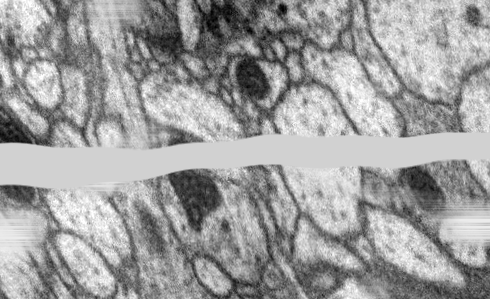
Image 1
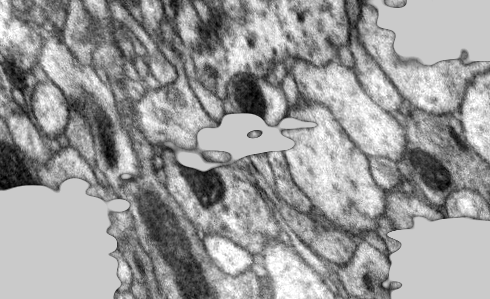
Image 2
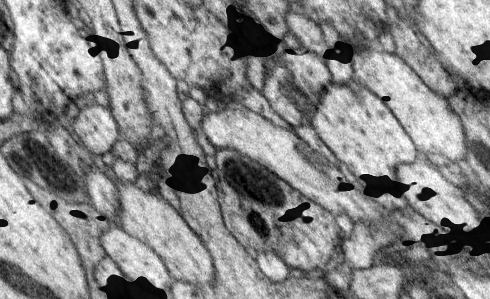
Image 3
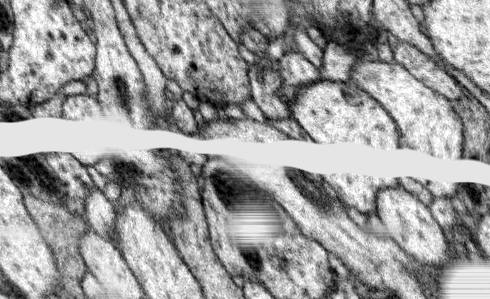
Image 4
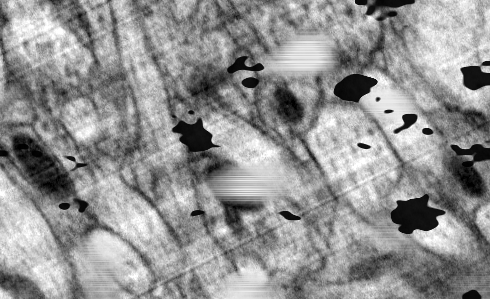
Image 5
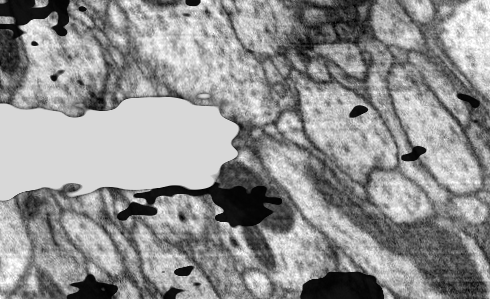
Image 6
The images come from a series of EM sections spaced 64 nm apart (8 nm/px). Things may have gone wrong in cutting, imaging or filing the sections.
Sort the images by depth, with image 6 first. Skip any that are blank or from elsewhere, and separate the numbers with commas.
6, 4, 3, 5, 1, 2

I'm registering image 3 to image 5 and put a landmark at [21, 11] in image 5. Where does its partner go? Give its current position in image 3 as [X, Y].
[24, 19]

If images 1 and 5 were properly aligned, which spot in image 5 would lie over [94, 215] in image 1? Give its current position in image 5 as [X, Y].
[131, 212]

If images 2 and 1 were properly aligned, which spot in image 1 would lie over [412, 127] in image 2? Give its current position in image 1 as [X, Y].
[406, 114]

